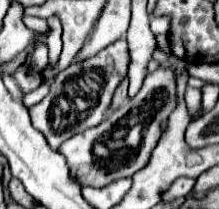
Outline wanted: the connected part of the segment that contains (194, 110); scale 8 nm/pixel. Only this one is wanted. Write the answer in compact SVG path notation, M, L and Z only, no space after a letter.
M187 88L185 102L187 102L189 118L195 118L201 112L201 92L199 92L199 88Z

